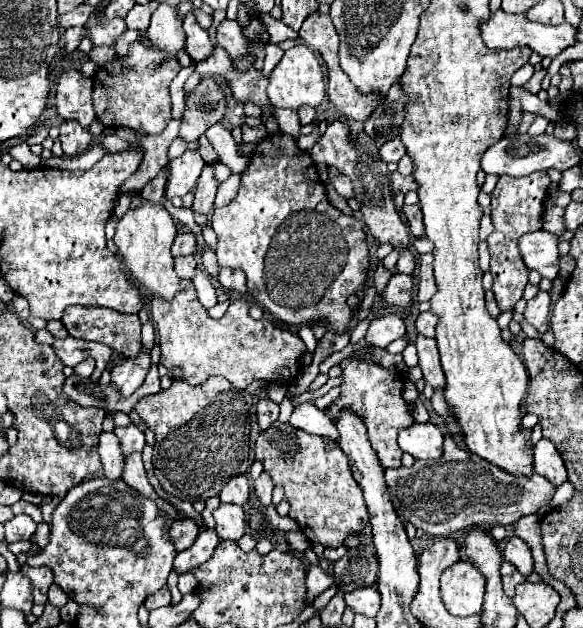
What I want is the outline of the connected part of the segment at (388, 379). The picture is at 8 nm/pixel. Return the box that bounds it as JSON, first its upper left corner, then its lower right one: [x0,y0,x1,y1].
[325,358,413,468]

